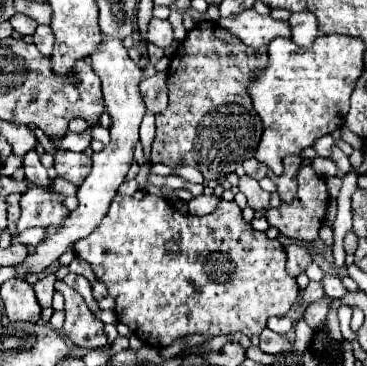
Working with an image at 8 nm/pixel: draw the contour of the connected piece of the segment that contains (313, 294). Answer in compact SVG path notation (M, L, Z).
M309 282L309 286L303 290L303 296L301 296L301 300L303 300L303 306L309 306L309 302L313 302L313 300L319 300L323 294L325 294L325 292L323 292L321 284L317 284L317 282Z

